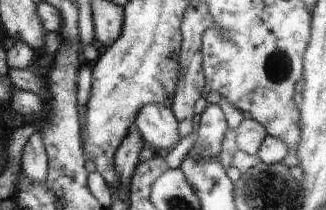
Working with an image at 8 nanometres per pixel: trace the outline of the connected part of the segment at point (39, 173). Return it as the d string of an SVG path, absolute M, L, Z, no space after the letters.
M40 131L34 133L24 145L20 174L30 181L44 183L49 175L48 153Z

